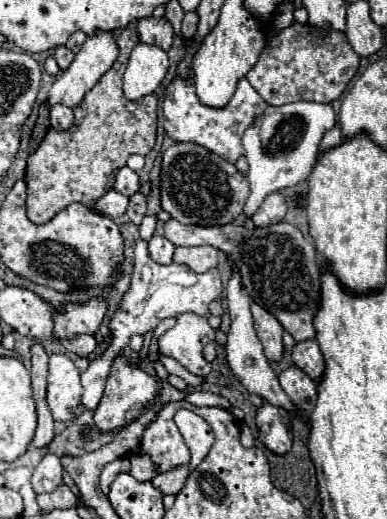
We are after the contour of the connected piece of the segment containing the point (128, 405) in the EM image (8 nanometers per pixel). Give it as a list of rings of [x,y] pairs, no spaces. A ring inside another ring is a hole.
[[[117,355],[115,361],[113,361],[113,367],[111,367],[111,373],[107,377],[107,387],[105,387],[103,397],[101,397],[101,403],[99,403],[99,407],[95,409],[95,415],[93,415],[97,431],[99,433],[111,433],[119,427],[125,427],[131,419],[135,419],[139,415],[139,411],[143,411],[143,405],[147,407],[155,399],[157,391],[159,389],[157,389],[155,377],[147,375],[137,365],[133,365],[129,357]]]

